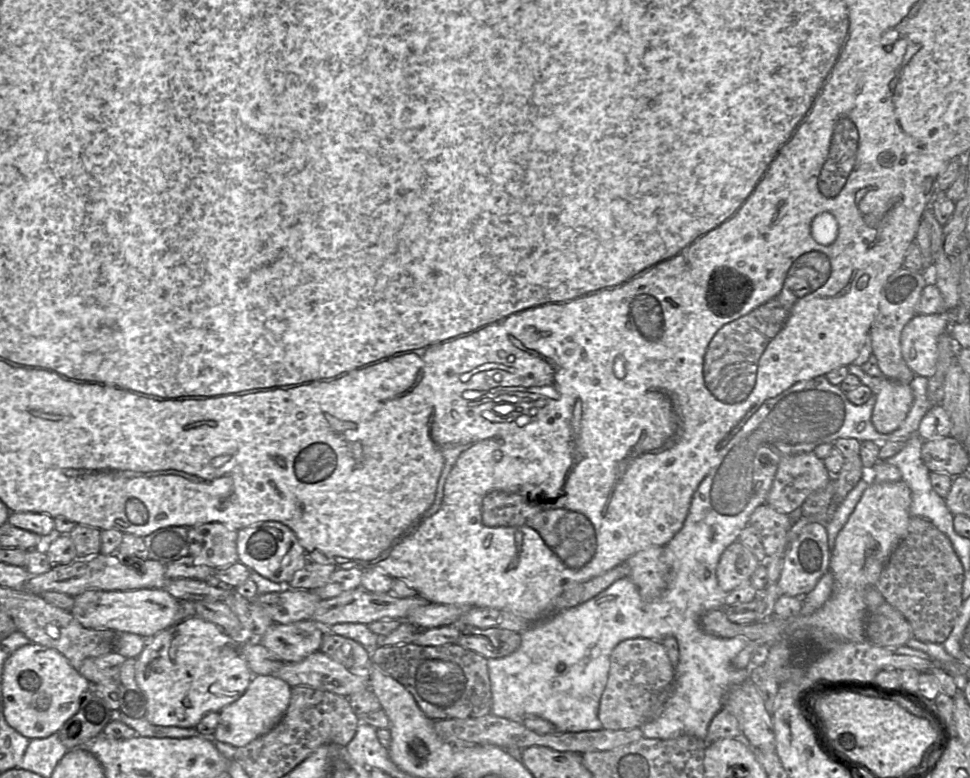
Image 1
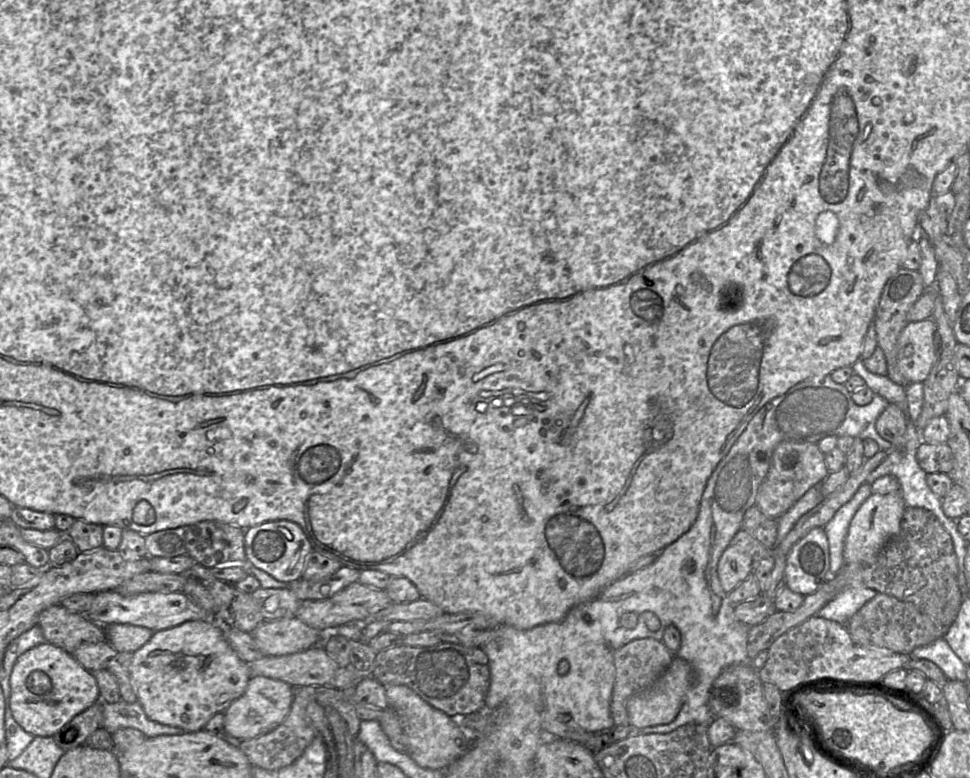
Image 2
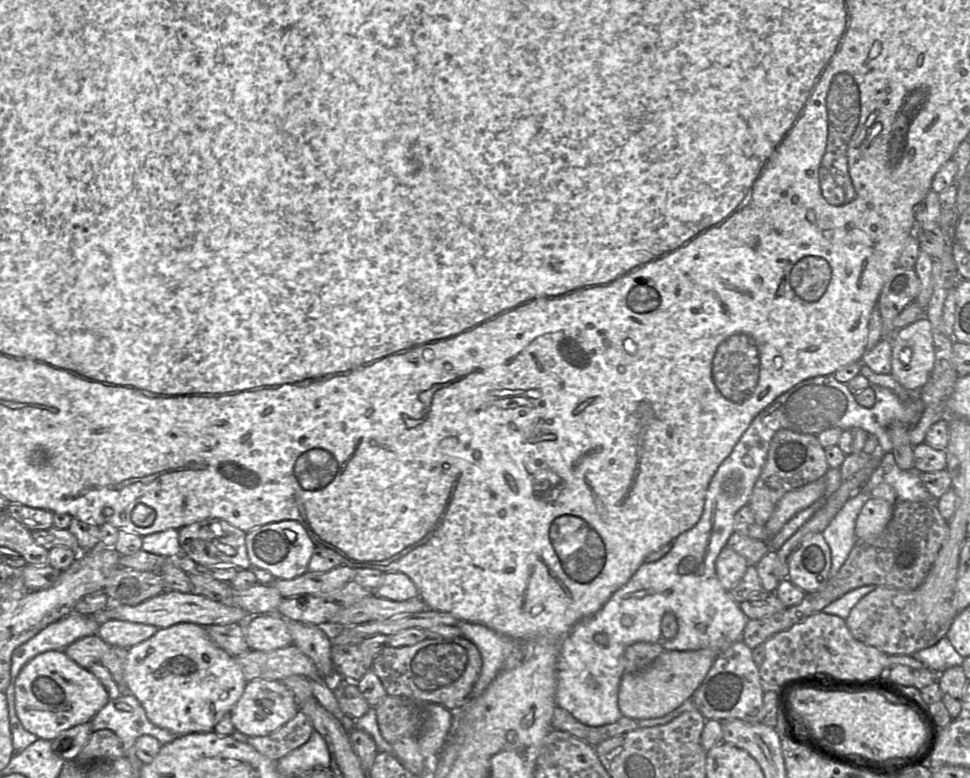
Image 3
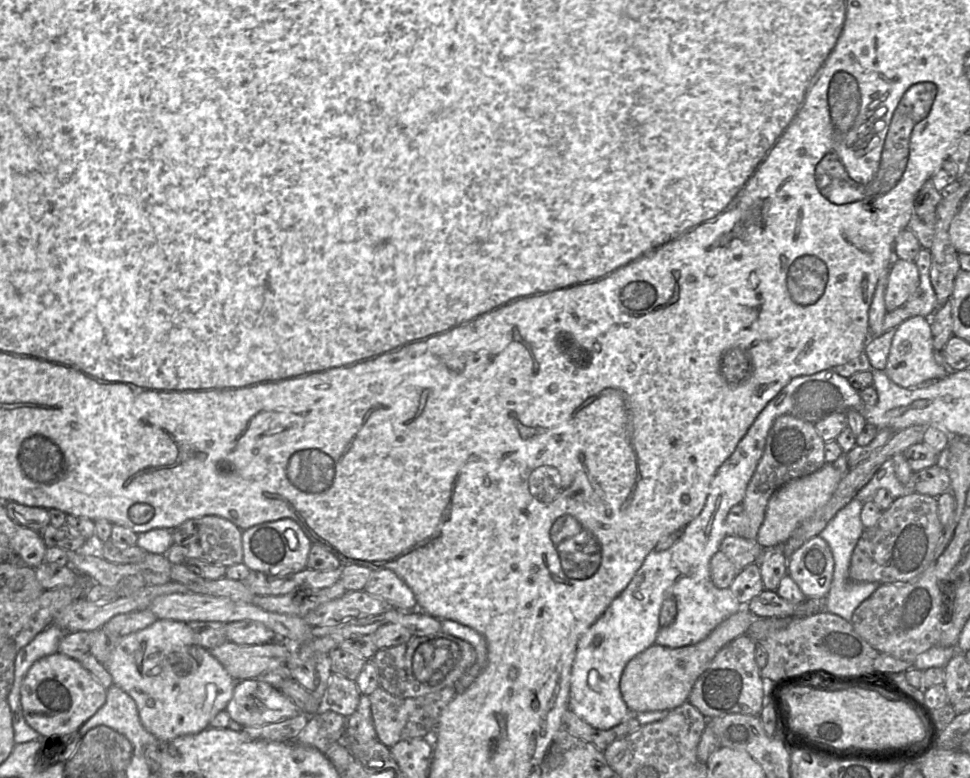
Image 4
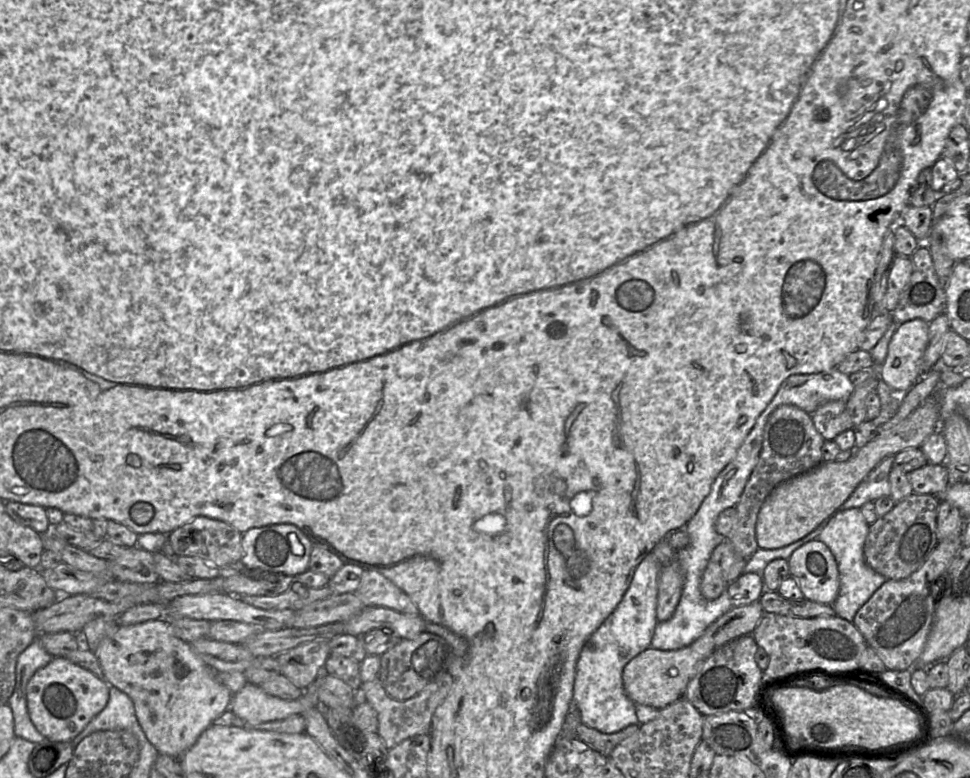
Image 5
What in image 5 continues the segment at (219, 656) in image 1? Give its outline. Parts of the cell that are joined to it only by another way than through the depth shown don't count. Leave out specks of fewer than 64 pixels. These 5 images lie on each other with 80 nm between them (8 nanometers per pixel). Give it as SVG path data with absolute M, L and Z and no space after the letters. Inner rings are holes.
M163 617L134 625L119 625L116 632L105 637L94 651L104 679L126 693L134 702L137 719L159 754L180 758L212 725L215 718L231 706L233 693L218 680L218 672L178 638Z

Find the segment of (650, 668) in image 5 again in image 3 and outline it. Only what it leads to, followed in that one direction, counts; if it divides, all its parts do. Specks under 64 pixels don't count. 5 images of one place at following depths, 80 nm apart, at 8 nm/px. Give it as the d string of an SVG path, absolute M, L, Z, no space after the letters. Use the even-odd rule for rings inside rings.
M713 649L695 651L663 651L644 670L628 673L621 678L618 707L622 717L634 720L660 718L680 707L705 679L720 653Z

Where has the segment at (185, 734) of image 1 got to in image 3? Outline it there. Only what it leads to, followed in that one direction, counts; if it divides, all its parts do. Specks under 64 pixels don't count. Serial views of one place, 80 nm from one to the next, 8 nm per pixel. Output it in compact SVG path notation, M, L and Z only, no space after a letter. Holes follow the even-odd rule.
M121 688L121 690L122 694L117 699L109 699L107 704L91 719L90 723L92 731L109 729L114 732L124 744L125 757L127 757L127 751L133 747L137 738L142 735L148 735L155 738L161 745L167 744L178 736L181 736L159 728L151 723L137 698L133 694L127 692L124 688Z

